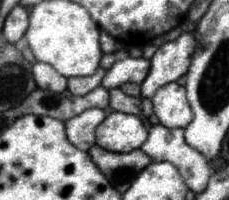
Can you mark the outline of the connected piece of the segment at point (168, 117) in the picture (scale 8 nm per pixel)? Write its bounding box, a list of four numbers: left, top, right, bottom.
[151,82,193,128]

